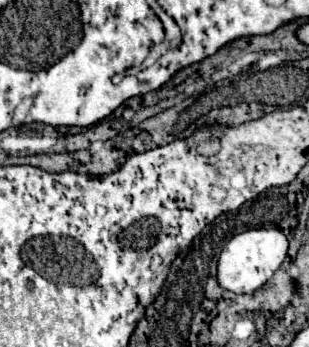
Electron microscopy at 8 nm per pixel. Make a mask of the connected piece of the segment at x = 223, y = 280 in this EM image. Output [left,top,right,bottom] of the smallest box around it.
[218,230,288,294]

